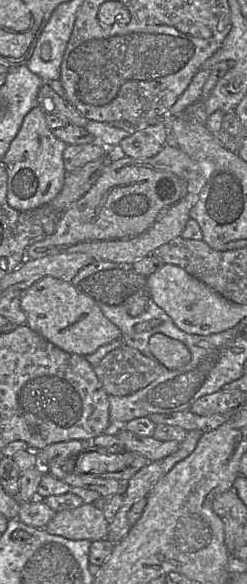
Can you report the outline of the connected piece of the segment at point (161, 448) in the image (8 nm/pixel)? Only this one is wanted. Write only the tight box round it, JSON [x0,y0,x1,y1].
[117,427,180,461]

